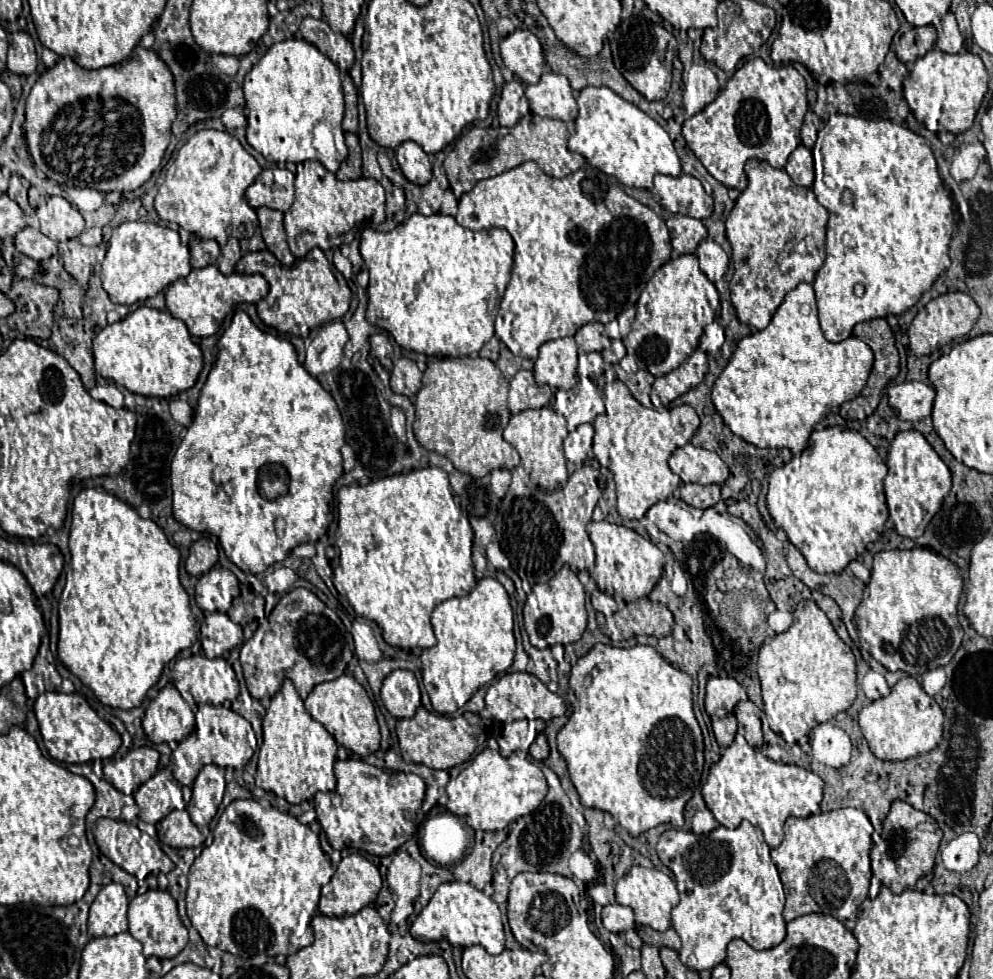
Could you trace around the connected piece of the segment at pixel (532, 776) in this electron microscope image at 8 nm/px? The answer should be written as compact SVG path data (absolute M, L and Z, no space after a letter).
M483 749L475 755L465 769L447 783L449 803L447 809L465 817L467 825L481 831L501 831L511 821L529 815L539 807L547 795L547 781L541 769L527 757L503 757L497 751Z

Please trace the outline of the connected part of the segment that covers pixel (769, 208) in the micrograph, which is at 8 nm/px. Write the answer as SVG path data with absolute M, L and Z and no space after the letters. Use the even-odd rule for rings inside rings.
M749 159L747 161L747 165L745 165L745 173L747 173L747 179L749 179L749 185L747 185L747 189L739 195L739 199L735 201L735 207L733 207L733 211L729 213L729 217L727 217L727 221L725 221L725 225L727 225L727 239L729 239L729 243L731 243L732 249L732 260L734 262L734 273L733 279L731 279L731 283L729 283L729 287L731 287L731 301L733 301L733 305L735 305L735 311L737 311L737 317L739 317L739 321L741 323L745 323L745 325L753 325L753 327L757 327L757 329L765 329L767 325L769 325L769 321L771 321L771 317L773 317L773 313L775 313L775 309L781 305L781 301L783 301L783 297L785 297L785 293L789 291L789 289L793 289L793 287L781 287L783 283L781 281L777 281L775 279L775 275L781 271L783 273L783 277L791 277L791 279L797 279L797 277L811 277L811 269L819 269L819 265L823 263L824 260L824 243L825 243L825 227L827 227L827 209L815 199L815 195L813 195L813 191L809 189L809 187L799 187L799 185L795 185L793 181L791 181L791 177L785 173L785 169L775 169L775 167L771 167L767 161L759 161L759 159ZM807 237L811 237L812 244L810 248L813 249L813 252L816 252L817 257L815 255L811 255L811 253L807 253L807 255L799 255L799 253L789 253L789 251L793 251L793 247L799 243L799 241L803 241L803 239L807 239ZM779 253L789 253L787 257L783 257L781 261L777 261L775 263L775 259L777 259L777 255Z

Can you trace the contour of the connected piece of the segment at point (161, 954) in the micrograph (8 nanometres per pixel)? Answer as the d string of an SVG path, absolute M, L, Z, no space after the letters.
M149 889L147 893L133 897L131 903L129 903L129 913L127 915L129 915L129 933L137 941L141 941L145 957L155 955L159 959L171 959L179 951L183 951L183 947L189 941L187 929L177 915L177 903L175 903L175 899L169 891Z

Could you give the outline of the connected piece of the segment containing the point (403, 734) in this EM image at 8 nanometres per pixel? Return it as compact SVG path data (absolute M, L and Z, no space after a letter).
M419 707L413 717L397 721L397 737L401 745L401 757L407 763L423 763L429 769L451 769L461 765L477 749L477 737L473 735L473 729L465 717L435 715L425 707Z

